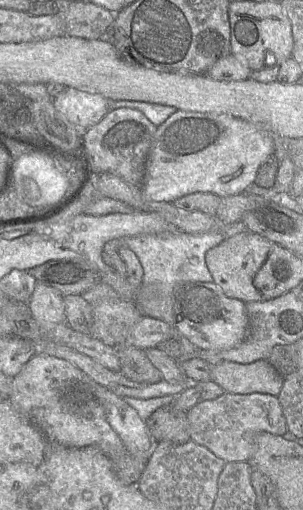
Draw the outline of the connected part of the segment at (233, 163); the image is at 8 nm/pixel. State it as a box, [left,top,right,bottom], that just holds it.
[141,110,275,203]

